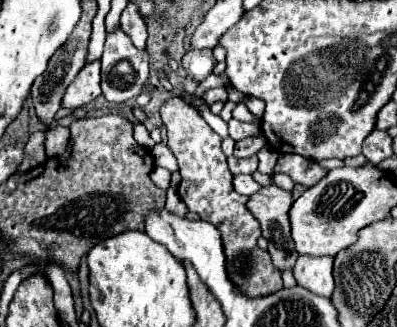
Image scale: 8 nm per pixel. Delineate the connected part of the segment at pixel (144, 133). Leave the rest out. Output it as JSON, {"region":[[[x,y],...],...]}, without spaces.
{"region":[[[134,123],[133,136],[137,143],[146,149],[151,150],[155,145],[155,142],[151,138],[148,130],[145,128],[145,126],[143,126],[142,123]]]}

